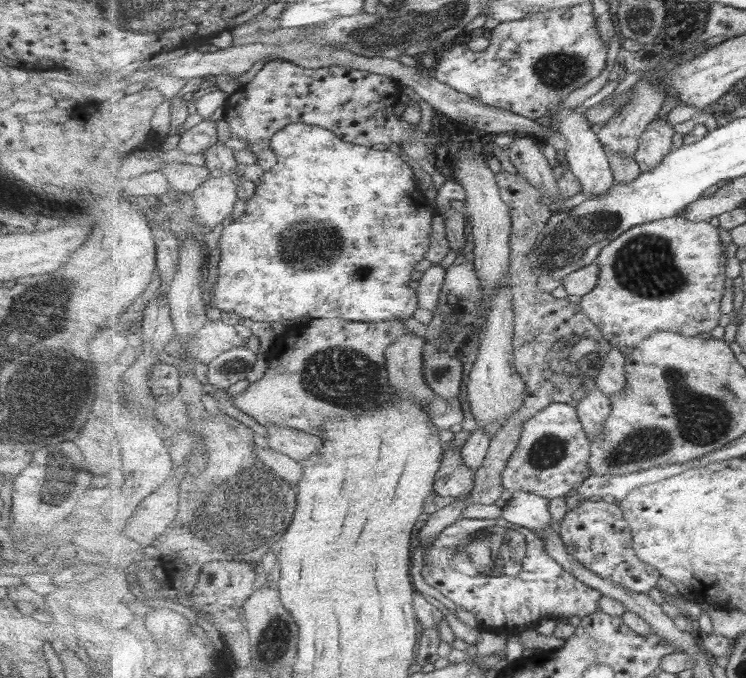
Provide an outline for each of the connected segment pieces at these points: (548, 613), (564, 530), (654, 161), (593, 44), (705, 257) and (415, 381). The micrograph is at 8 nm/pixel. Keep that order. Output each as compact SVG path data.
M464 518L449 526L436 538L433 546L424 552L421 574L428 585L455 605L471 612L477 622L491 628L505 628L507 634L511 634L511 626L515 634L515 628L535 628L542 619L556 620L566 616L578 616L582 619L599 611L599 603L604 598L601 591L587 586L563 565L557 564L547 554L544 539L540 535L503 518Z
M587 500L566 512L559 523L559 535L562 536L568 551L585 568L598 576L611 580L614 584L623 586L635 593L651 592L662 574L655 566L649 566L633 547L633 533L624 512L615 501Z
M659 118L649 124L641 135L641 145L637 149L636 159L642 172L657 168L663 159L674 150L675 130L666 118Z
M592 2L537 12L513 22L501 22L489 33L490 46L482 52L469 50L464 41L455 41L450 48L436 54L435 77L488 106L507 110L531 120L547 121L552 115L552 110L555 110L568 94L585 86L605 70L609 56L608 48L596 23Z
M682 213L625 231L601 250L597 263L599 282L593 292L581 298L582 310L616 347L631 346L635 349L657 331L674 332L686 337L695 337L699 332L711 332L719 326L721 300L727 284L719 229L709 221L691 221Z
M405 331L388 350L388 374L392 386L404 396L431 404L439 398L423 377L423 354L427 340L412 331Z

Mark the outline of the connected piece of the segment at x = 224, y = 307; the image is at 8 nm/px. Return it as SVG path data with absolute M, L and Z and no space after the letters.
M294 123L287 125L284 129L281 129L279 133L275 134L272 138L272 149L276 152L278 157L278 163L268 171L264 171L263 175L260 177L256 184L255 194L249 198L246 202L246 211L238 219L231 222L229 225L223 228L221 236L219 238L219 248L220 248L220 259L218 263L219 274L217 274L217 280L213 284L213 288L208 290L207 295L209 299L207 300L207 306L216 307L221 311L234 312L239 317L244 317L250 319L251 321L259 322L279 322L279 320L291 320L294 318L301 318L301 316L309 316L311 319L323 319L323 318L344 318L348 321L353 322L383 322L383 321L397 321L401 319L406 319L408 317L413 317L415 310L420 308L420 295L417 294L417 290L414 288L409 288L411 284L411 274L415 272L415 264L421 262L429 251L429 242L431 242L431 222L433 222L433 216L435 216L435 210L432 209L427 198L423 195L423 192L419 189L419 185L415 182L415 176L413 175L413 170L411 166L399 158L399 154L396 148L384 148L384 147L371 147L358 145L357 143L347 142L342 139L340 135L335 134L332 130L327 130L325 127L307 125L304 123Z

